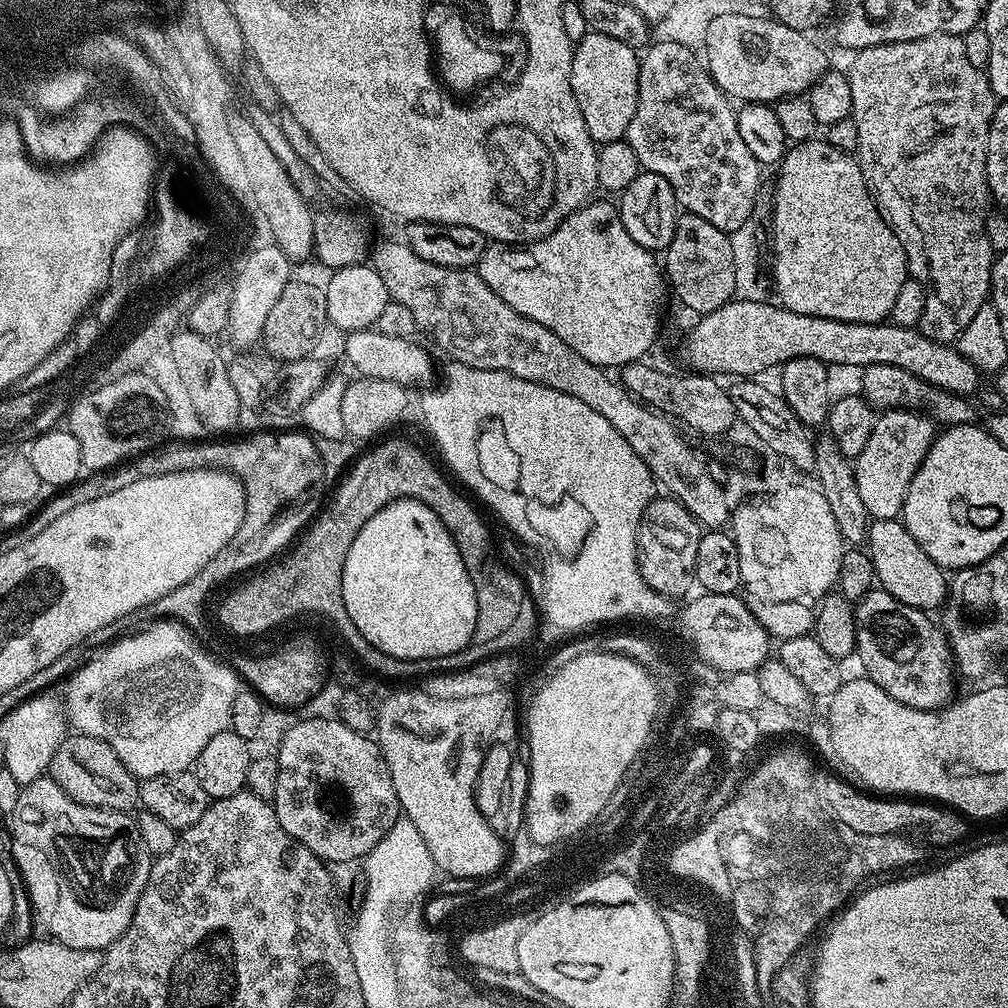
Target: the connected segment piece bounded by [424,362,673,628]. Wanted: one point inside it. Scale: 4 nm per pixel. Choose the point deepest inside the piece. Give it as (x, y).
(561, 478)

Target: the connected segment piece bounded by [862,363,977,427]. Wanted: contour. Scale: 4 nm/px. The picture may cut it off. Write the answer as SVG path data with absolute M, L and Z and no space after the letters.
M886 363L872 364L863 372L862 395L873 409L879 411L892 411L906 409L908 411L922 411L943 427L952 427L973 423L977 417L972 403L967 397L959 396L953 392L942 391L925 380L917 378L909 371L898 366L888 366Z

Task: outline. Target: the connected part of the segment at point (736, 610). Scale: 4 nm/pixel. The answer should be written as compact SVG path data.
M700 594L697 600L689 599L680 617L676 620L676 628L685 645L693 647L695 652L700 652L703 660L710 660L711 664L721 673L731 674L736 672L756 672L765 660L769 659L768 632L754 618L739 595L733 594Z

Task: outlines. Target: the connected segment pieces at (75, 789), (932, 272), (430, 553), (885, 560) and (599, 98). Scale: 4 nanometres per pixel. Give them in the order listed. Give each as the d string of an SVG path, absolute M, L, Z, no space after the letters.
M65 736L50 762L47 775L58 782L58 786L62 786L70 799L79 804L127 813L131 813L132 807L140 804L141 781L133 772L126 770L122 758L118 758L118 754L114 754L106 742L93 736Z
M940 32L936 36L918 38L910 42L894 42L893 44L879 44L869 48L859 49L855 53L852 65L846 68L846 75L850 82L850 98L852 99L851 120L858 126L858 163L868 189L872 191L872 198L882 218L894 230L894 234L902 242L904 253L908 259L908 271L911 279L918 281L926 290L926 310L922 314L918 325L919 331L939 344L955 345L966 326L974 319L974 314L989 299L992 290L992 265L994 253L990 246L990 238L986 234L986 222L990 211L990 193L986 178L986 158L988 157L988 131L990 122L996 113L997 98L988 85L987 75L981 69L975 68L966 58L966 46L959 36L947 36Z
M405 498L390 502L385 508L378 510L378 514L374 514L374 518L370 518L370 522L366 522L366 526L362 526L362 530L358 530L358 534L350 546L350 554L346 554L346 566L342 570L342 598L351 622L354 622L358 628L358 634L362 634L362 638L366 638L366 642L370 642L370 646L393 655L394 658L438 658L439 655L452 655L456 651L462 651L473 643L472 635L476 629L476 591L472 580L460 557L456 539L446 530L446 526L438 518L438 514L434 514L434 510L430 510L430 506L426 506L420 500Z
M899 519L872 520L868 528L868 552L875 566L879 587L914 609L934 612L947 601L950 584L943 568L936 564Z
M589 31L575 45L570 82L574 98L582 110L586 130L597 145L627 137L630 118L634 118L634 110L638 106L640 62L637 49L605 34Z

